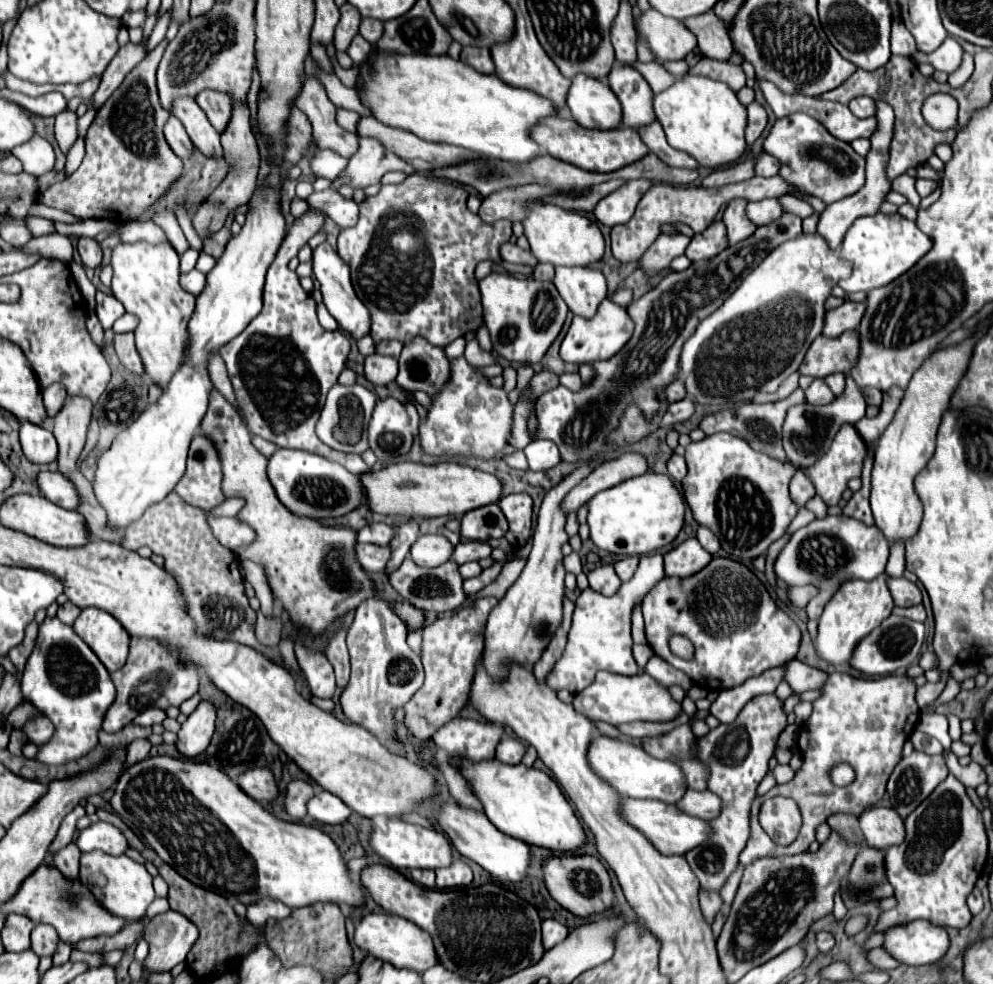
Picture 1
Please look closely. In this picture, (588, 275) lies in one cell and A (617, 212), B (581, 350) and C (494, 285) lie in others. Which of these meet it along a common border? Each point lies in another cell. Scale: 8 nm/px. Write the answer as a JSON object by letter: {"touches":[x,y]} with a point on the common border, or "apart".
{"A":"apart","B":{"touches":[593,314]},"C":{"touches":[560,295]}}

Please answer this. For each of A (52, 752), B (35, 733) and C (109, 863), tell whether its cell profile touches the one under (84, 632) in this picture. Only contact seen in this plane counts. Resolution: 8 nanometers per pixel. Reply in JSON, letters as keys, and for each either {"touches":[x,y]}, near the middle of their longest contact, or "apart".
{"A":{"touches":[91,649]},"B":"apart","C":"apart"}

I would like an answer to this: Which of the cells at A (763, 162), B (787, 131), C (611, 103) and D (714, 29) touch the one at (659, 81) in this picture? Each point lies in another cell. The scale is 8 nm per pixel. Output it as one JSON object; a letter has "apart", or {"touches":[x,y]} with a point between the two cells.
{"A":"apart","B":"apart","C":"apart","D":"apart"}

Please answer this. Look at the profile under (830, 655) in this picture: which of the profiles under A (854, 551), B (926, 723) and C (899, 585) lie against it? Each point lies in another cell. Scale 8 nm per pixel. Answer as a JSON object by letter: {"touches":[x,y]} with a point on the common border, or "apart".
{"A":{"touches":[842,585]},"B":"apart","C":{"touches":[889,591]}}

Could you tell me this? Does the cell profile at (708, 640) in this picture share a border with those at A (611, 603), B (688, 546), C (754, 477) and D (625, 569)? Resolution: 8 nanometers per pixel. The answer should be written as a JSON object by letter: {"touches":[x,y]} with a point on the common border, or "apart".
{"A":{"touches":[651,588]},"B":{"touches":[691,574]},"C":{"touches":[732,557]},"D":"apart"}

